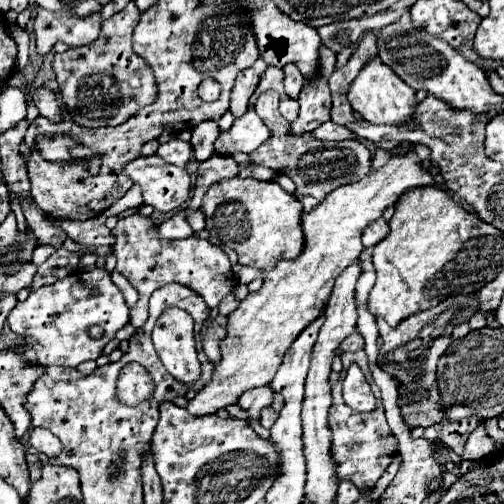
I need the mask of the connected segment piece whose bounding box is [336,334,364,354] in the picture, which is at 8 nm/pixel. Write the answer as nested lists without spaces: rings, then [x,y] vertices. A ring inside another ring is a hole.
[[[350,334],[338,348],[336,354],[340,354],[342,350],[362,350],[364,348],[364,338],[360,334]]]

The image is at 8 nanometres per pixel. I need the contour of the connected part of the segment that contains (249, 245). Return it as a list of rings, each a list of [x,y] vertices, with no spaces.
[[[230,178],[214,182],[204,194],[200,212],[206,216],[208,240],[214,244],[230,244],[238,252],[238,262],[260,270],[272,270],[278,260],[296,258],[304,246],[300,228],[302,204],[280,188],[278,182],[262,182],[256,178]]]

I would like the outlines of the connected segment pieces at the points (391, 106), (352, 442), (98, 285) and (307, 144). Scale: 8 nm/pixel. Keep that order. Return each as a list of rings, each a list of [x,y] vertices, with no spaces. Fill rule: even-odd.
[[[376,54],[362,66],[360,74],[348,88],[348,102],[364,120],[372,124],[400,124],[414,114],[416,108],[414,94],[416,92],[408,84],[404,84],[404,80],[396,72],[392,72],[390,66],[384,66],[384,62],[380,62],[380,56]]]
[[[342,352],[340,354],[340,360],[343,363],[343,369],[340,372],[340,380],[331,386],[332,393],[332,408],[330,408],[330,430],[332,430],[332,452],[334,452],[334,458],[336,458],[336,464],[338,464],[338,478],[340,480],[352,480],[360,490],[366,488],[366,486],[374,486],[376,480],[384,474],[384,470],[388,468],[388,464],[392,462],[390,454],[394,450],[398,450],[398,440],[392,436],[388,424],[386,424],[386,416],[384,416],[384,408],[382,408],[382,402],[380,402],[380,390],[378,386],[372,382],[372,374],[368,370],[368,360],[366,360],[366,354],[364,352]],[[350,362],[356,362],[366,380],[370,382],[372,386],[372,392],[374,396],[378,398],[378,406],[376,410],[372,412],[356,412],[352,408],[348,408],[344,402],[342,402],[342,380],[344,379],[347,369],[350,366]],[[338,435],[344,435],[344,444],[334,444],[334,438],[338,438]]]
[[[96,268],[94,272],[72,274],[72,280],[64,278],[34,290],[24,302],[14,306],[8,314],[8,324],[14,334],[24,338],[26,358],[30,362],[76,368],[86,360],[96,360],[114,334],[128,324],[128,306],[120,290],[110,280],[110,272]],[[94,324],[104,328],[104,336],[98,340],[88,336],[88,328]]]
[[[264,92],[254,104],[256,114],[264,120],[264,124],[270,130],[270,138],[256,152],[250,154],[250,162],[258,164],[258,166],[272,168],[274,172],[284,172],[288,178],[294,180],[294,184],[296,184],[294,194],[296,196],[310,194],[316,200],[322,200],[336,186],[356,182],[368,174],[372,154],[364,146],[362,140],[320,142],[318,138],[312,138],[312,132],[302,134],[302,136],[294,136],[290,132],[290,124],[278,112],[278,98],[280,96],[276,92]]]

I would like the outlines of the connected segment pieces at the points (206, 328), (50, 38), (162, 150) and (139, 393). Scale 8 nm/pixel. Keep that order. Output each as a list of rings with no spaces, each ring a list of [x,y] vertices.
[[[218,314],[214,322],[202,326],[202,350],[214,366],[220,362],[220,344],[226,338],[226,322],[228,316]]]
[[[38,8],[34,20],[34,36],[38,54],[48,54],[56,42],[66,42],[70,46],[90,44],[100,32],[100,12],[80,18],[72,12],[52,14]]]
[[[172,138],[170,142],[164,142],[158,146],[156,150],[156,156],[160,156],[162,160],[170,162],[170,164],[176,164],[176,166],[186,166],[186,162],[190,160],[190,154],[192,154],[192,144],[190,142],[182,142],[178,138]]]
[[[130,362],[120,370],[120,378],[116,384],[116,396],[124,406],[134,407],[142,402],[142,398],[152,394],[152,376],[138,362]]]

